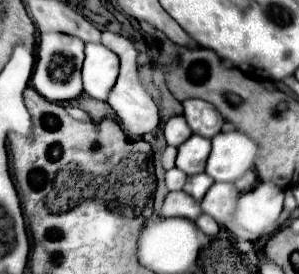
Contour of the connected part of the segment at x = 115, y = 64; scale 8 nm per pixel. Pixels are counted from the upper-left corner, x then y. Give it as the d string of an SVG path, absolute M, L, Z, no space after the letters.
M101 43L85 45L83 63L83 91L99 101L107 101L119 73L119 59Z

